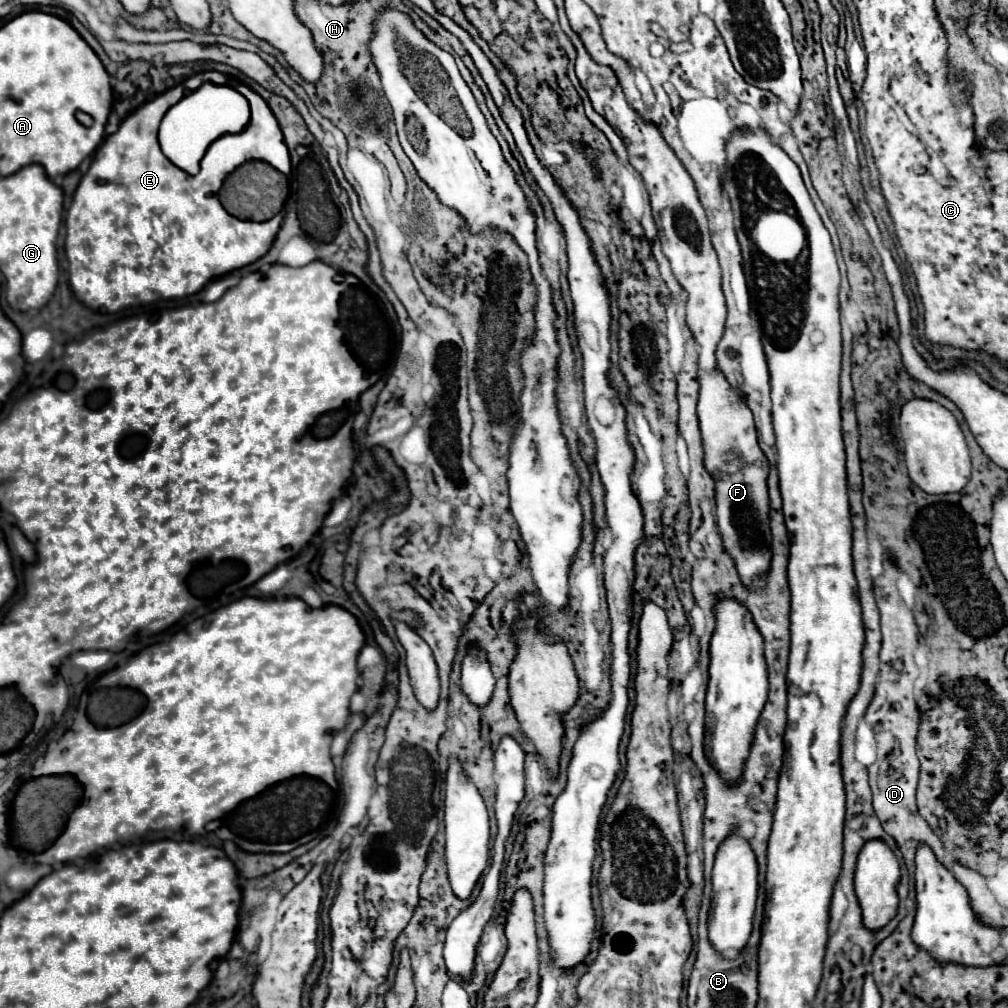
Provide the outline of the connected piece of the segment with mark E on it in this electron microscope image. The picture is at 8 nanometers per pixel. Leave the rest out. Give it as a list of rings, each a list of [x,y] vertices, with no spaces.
[[[215,70],[197,72],[189,76],[187,80],[183,80],[181,84],[159,94],[157,98],[145,102],[141,108],[137,108],[133,114],[125,118],[125,122],[119,126],[115,134],[111,134],[101,144],[101,148],[97,150],[99,154],[93,158],[89,172],[81,178],[79,188],[73,196],[73,204],[67,214],[65,250],[69,256],[69,280],[71,280],[75,296],[83,304],[95,310],[119,312],[121,308],[127,308],[127,306],[139,306],[139,304],[151,304],[157,300],[191,296],[199,292],[207,282],[259,260],[273,246],[283,214],[277,214],[265,222],[239,220],[221,206],[219,196],[217,196],[227,174],[249,160],[263,160],[275,166],[277,170],[281,170],[286,176],[292,173],[289,150],[287,150],[283,132],[277,124],[277,118],[273,116],[271,108],[257,92],[253,92],[245,84],[237,84],[237,90],[251,104],[251,122],[239,134],[225,134],[217,138],[209,146],[201,162],[201,172],[197,176],[185,174],[181,168],[169,162],[167,156],[159,148],[157,128],[159,128],[161,118],[173,104],[177,104],[185,94],[197,90],[203,82],[229,84],[229,76],[215,72]]]

